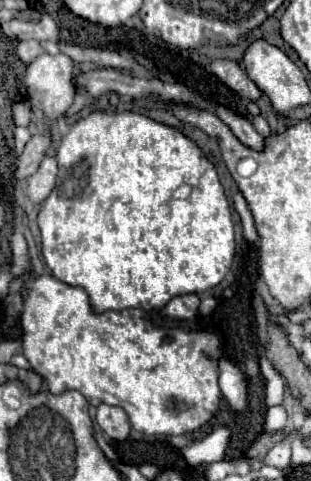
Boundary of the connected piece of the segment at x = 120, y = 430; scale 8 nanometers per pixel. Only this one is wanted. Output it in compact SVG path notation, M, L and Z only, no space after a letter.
M100 405L98 415L96 415L96 423L106 435L110 435L116 441L126 441L130 435L130 421L128 421L124 409Z

